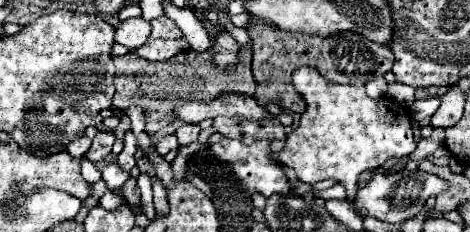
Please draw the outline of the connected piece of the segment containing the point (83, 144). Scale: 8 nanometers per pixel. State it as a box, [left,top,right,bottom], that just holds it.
[66,136,92,158]

